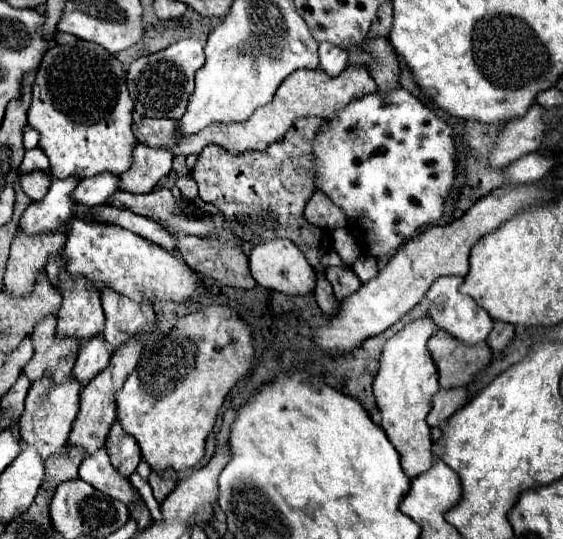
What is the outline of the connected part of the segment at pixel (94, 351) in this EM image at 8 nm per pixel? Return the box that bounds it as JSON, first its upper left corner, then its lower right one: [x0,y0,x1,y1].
[72,337,110,385]

